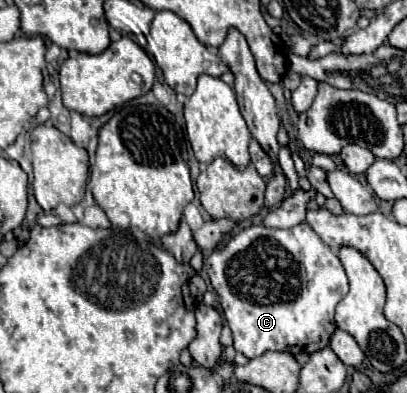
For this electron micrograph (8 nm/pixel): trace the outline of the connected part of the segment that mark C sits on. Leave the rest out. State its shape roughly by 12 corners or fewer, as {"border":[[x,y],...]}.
{"border":[[307,222],[243,228],[207,274],[247,358],[311,354],[349,290]]}

